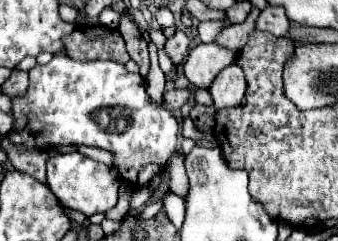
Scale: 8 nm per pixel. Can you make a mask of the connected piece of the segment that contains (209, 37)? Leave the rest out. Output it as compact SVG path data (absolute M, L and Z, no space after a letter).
M216 21L201 22L197 28L202 43L210 43L228 26Z

